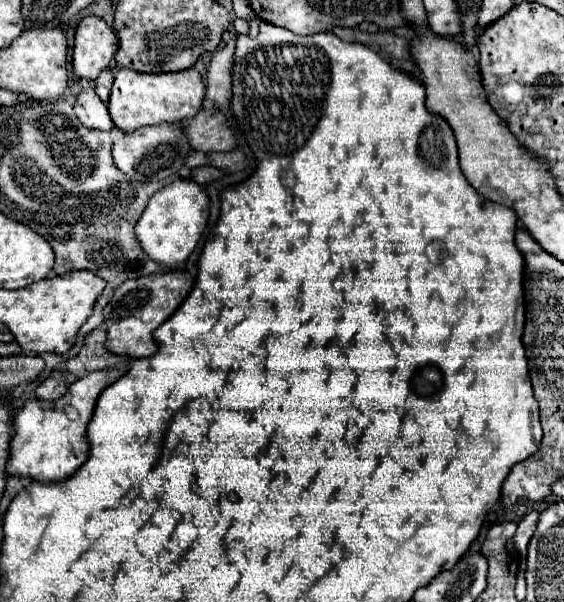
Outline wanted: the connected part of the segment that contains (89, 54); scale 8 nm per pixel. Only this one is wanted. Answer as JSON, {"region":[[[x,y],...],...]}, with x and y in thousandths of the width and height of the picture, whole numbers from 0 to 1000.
{"region":[[[151,28],[133,55],[129,121],[140,131],[168,135],[211,81],[204,51],[176,28]]]}

